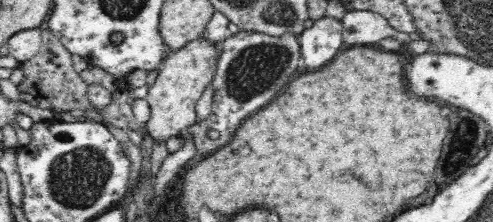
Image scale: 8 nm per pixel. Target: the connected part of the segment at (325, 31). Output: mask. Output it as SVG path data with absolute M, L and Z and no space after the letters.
M324 16L311 22L298 39L301 48L300 64L304 62L308 70L322 68L346 47L343 42L343 20Z

